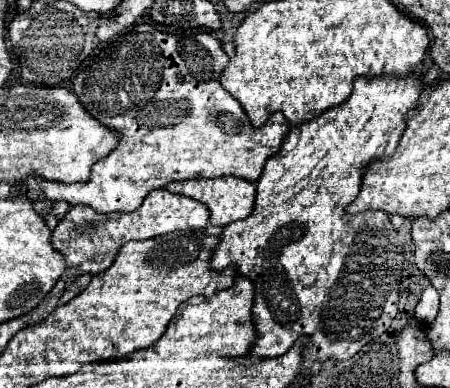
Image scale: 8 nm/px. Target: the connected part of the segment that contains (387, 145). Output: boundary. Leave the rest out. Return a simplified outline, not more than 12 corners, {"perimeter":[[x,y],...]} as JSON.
{"perimeter":[[422,72],[290,130],[212,268],[256,288],[250,362],[342,362],[396,318],[380,210]]}

